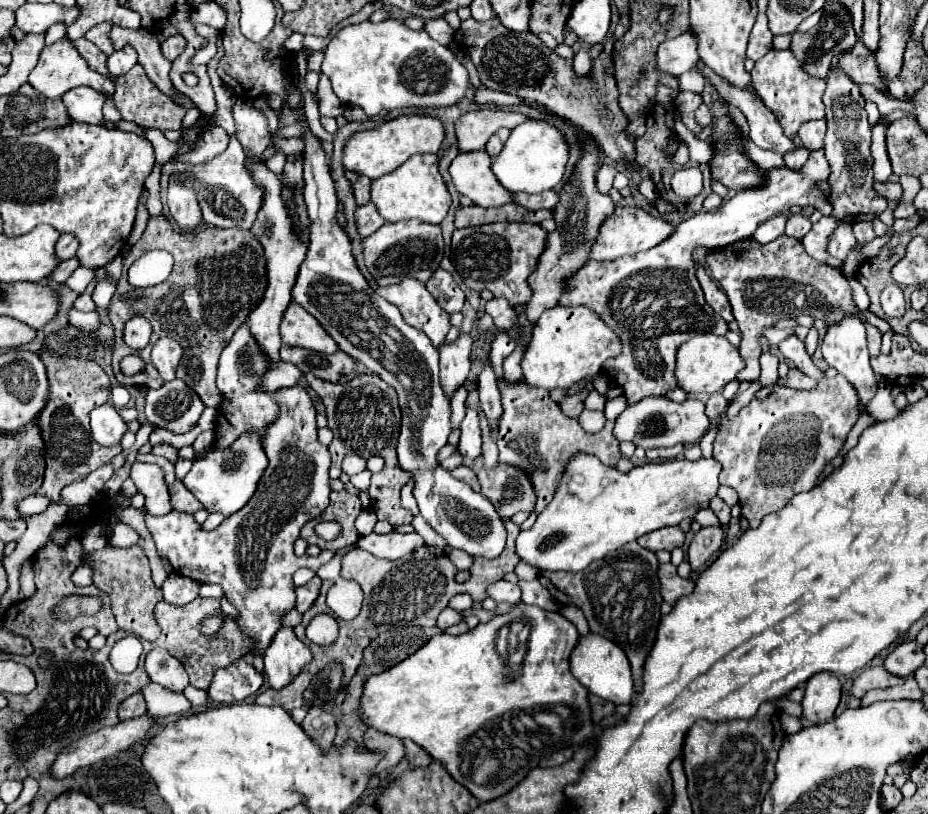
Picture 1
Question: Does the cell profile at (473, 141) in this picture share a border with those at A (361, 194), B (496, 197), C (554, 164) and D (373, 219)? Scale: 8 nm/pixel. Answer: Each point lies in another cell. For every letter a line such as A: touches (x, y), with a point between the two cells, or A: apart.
A: apart
B: touches (471, 150)
C: touches (519, 124)
D: apart

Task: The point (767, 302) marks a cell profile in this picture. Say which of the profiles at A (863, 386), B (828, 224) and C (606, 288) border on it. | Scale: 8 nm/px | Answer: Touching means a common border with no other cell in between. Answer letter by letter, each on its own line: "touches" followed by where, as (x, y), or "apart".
A: touches (848, 316)
B: touches (818, 259)
C: touches (729, 244)

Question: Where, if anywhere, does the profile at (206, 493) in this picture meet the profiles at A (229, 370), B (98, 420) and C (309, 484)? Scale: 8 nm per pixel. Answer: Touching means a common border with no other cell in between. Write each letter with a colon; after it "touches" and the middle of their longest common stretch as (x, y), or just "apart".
A: touches (237, 437)
B: apart
C: touches (259, 479)

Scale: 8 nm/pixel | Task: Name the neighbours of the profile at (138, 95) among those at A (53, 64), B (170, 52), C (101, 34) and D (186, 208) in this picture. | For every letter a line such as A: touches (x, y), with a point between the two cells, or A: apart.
A: touches (114, 85)
B: apart
C: apart
D: apart

